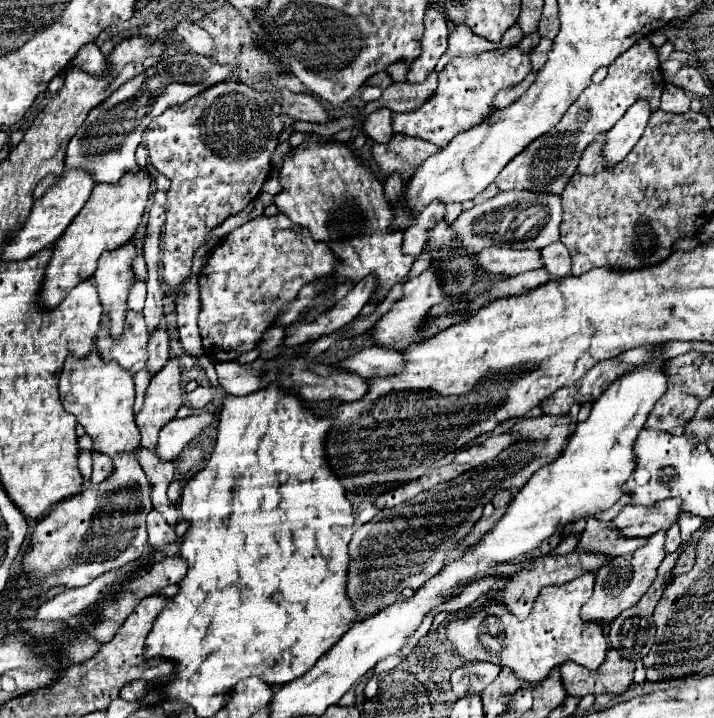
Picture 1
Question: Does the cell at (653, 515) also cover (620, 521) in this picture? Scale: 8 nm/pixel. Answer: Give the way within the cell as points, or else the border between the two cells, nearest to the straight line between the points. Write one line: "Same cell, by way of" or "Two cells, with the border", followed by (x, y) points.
Same cell, by way of (636, 520)

